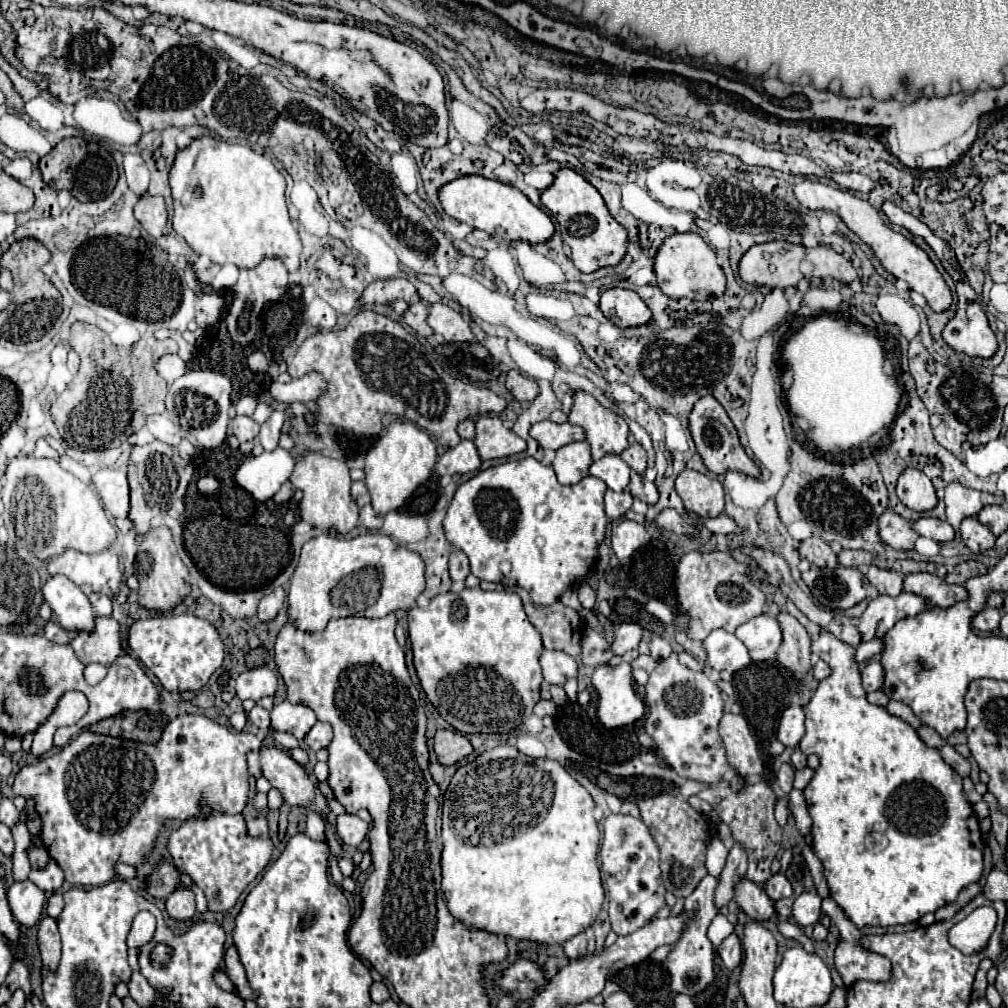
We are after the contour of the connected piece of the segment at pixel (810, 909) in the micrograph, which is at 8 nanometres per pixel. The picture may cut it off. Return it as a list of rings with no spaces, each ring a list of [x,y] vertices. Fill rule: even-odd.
[[[804,892],[800,894],[796,900],[794,900],[794,906],[792,906],[792,918],[802,926],[814,926],[820,922],[820,916],[822,916],[822,910],[820,910],[820,904],[822,904],[822,898],[814,892]]]

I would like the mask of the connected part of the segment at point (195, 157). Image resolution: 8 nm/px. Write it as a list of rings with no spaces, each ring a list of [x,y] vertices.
[[[202,136],[176,154],[170,170],[170,186],[174,198],[174,230],[196,254],[204,254],[216,264],[234,264],[238,268],[254,268],[264,258],[280,258],[288,272],[298,268],[302,244],[286,210],[286,180],[264,154],[254,152],[250,146]]]

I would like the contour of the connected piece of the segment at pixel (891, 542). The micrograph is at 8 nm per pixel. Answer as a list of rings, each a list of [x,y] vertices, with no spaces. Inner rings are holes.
[[[886,510],[880,514],[878,536],[882,538],[884,544],[896,550],[910,550],[918,538],[918,534],[912,530],[912,524],[892,510]]]

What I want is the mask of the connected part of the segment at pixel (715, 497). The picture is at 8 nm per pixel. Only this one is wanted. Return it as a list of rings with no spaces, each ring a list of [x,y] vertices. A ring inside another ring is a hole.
[[[684,470],[676,478],[676,492],[688,512],[700,518],[716,518],[724,512],[724,488],[718,480],[696,470]]]

